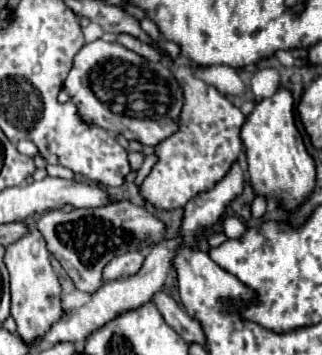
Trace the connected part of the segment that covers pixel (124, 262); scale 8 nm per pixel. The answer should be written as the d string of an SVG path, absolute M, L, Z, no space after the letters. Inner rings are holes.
M130 251L124 255L116 255L102 271L102 281L112 281L112 279L122 279L122 277L130 277L134 275L134 271L138 271L138 267L142 265L142 253L138 251Z

